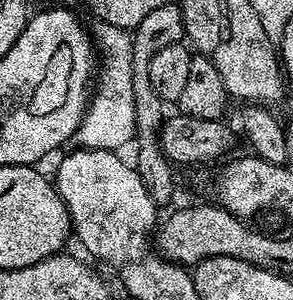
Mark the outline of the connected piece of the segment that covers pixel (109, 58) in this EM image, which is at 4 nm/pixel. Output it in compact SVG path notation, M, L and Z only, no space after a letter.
M94 20L89 33L101 51L101 81L97 83L97 90L90 96L86 113L82 123L73 136L74 144L81 149L97 149L98 151L119 151L127 143L131 143L135 136L136 105L133 97L133 55L130 32L123 27L109 25L108 22Z

